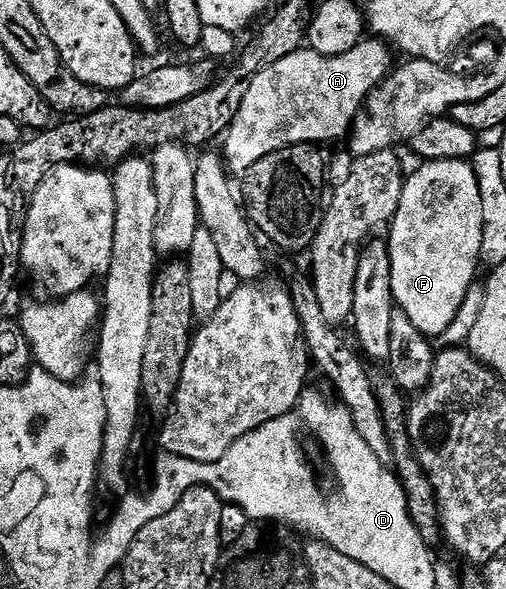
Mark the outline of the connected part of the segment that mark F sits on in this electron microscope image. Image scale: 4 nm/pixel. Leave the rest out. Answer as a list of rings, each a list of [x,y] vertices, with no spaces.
[[[429,160],[421,163],[416,173],[407,177],[402,194],[399,215],[394,228],[400,232],[412,232],[404,252],[394,256],[394,279],[392,290],[395,303],[408,314],[411,327],[422,335],[435,338],[440,336],[460,316],[468,291],[476,280],[476,267],[481,267],[486,235],[486,213],[480,180],[475,167],[465,160]]]

